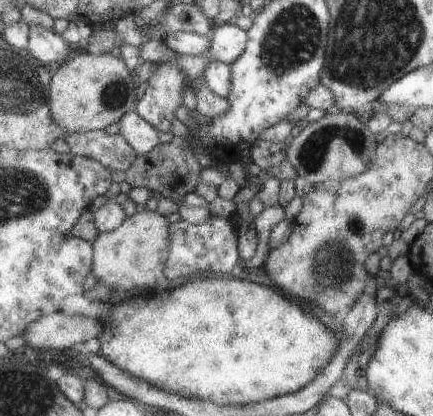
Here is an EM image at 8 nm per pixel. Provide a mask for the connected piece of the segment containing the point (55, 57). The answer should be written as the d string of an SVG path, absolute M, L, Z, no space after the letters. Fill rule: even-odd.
M32 26L27 50L38 61L55 68L68 61L73 47L62 35L41 26Z

